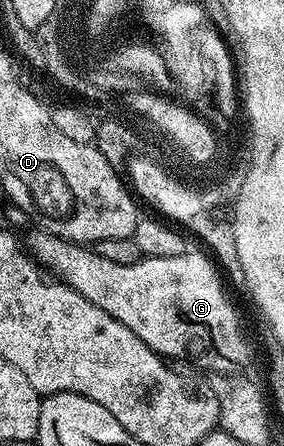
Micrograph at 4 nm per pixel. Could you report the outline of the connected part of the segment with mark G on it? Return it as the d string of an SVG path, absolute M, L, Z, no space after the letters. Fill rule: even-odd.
M42 235L35 240L34 259L61 277L90 304L117 318L117 322L137 334L137 338L141 338L141 342L145 342L145 346L149 346L157 355L172 361L188 360L207 372L239 372L250 362L251 348L239 329L239 316L223 293L223 284L215 273L216 265L210 259L207 261L201 253L188 250L177 258L149 256L129 266L121 266L121 262L109 262L109 258L101 258L88 247L68 243L58 236Z

